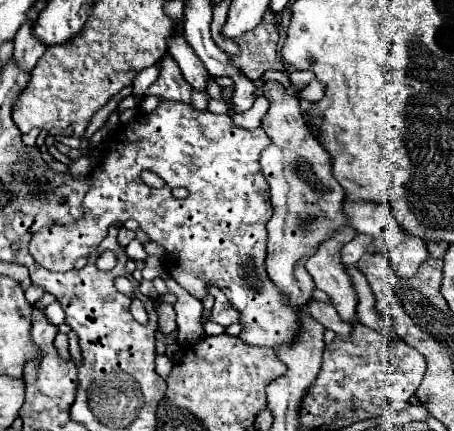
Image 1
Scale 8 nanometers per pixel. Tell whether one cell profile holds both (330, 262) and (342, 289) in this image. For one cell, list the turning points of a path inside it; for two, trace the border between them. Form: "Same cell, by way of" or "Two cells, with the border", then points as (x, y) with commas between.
Same cell, by way of (343, 287)

